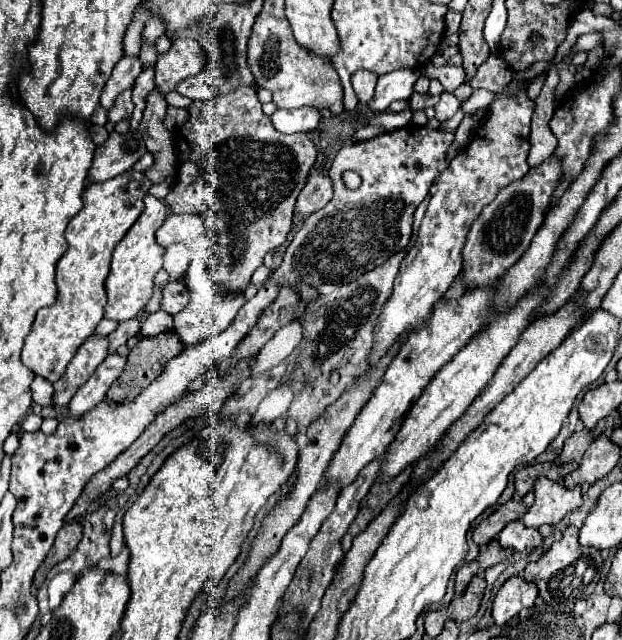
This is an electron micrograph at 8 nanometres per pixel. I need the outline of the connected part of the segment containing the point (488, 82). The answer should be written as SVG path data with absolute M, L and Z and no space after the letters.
M491 54L487 58L487 62L483 64L483 68L477 70L477 74L471 80L471 88L485 88L489 92L501 92L509 82L513 80L513 70L507 66L507 62L497 56Z

